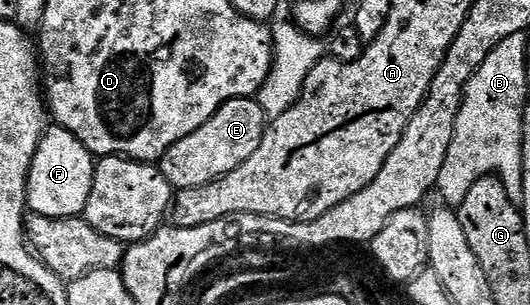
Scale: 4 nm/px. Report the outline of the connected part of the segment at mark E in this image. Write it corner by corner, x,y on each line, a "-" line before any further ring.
257,97
228,100
196,132
188,132
184,140
176,140
160,160
160,169
164,180
174,187
175,191
188,188
200,188
212,184
220,176
228,176
232,168
240,168
264,140
268,115
259,104

